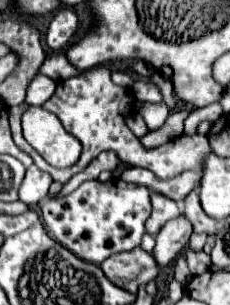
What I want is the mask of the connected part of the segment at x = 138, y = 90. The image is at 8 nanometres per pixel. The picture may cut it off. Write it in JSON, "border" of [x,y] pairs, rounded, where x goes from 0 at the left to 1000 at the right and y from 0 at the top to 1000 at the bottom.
{"border":[[[591,262],[574,275],[574,302],[591,315],[591,328],[609,334],[696,334],[704,328],[704,302],[678,275],[661,275],[652,262]]]}

